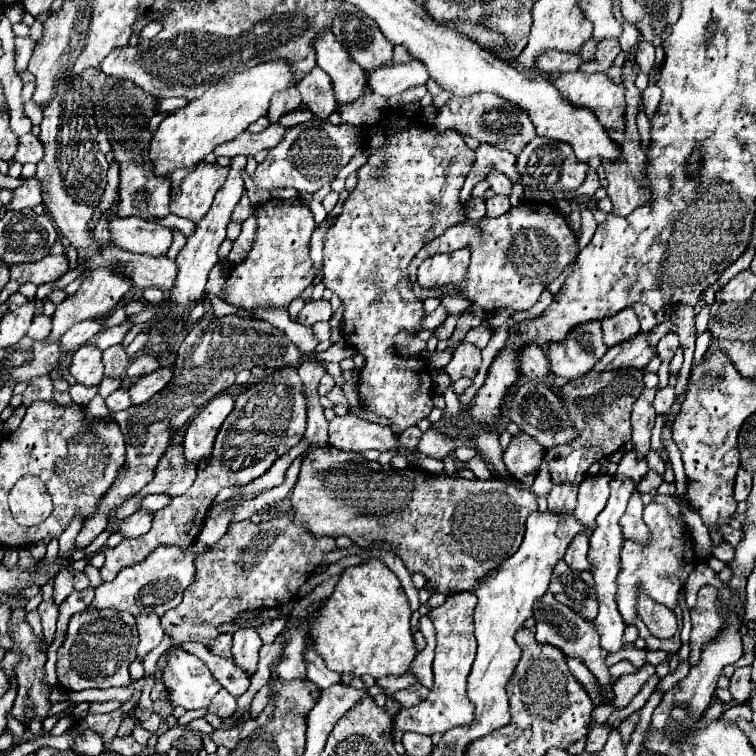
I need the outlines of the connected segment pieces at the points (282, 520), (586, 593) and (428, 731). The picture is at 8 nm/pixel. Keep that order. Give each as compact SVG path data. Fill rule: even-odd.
M293 510L261 524L253 524L251 520L233 522L229 532L195 560L195 584L183 592L183 602L161 618L165 634L173 638L173 648L179 648L181 642L187 640L207 646L219 636L217 628L223 622L231 622L235 614L289 604L315 566L319 566L333 548L333 536L311 534L305 526L295 522Z
M561 560L553 570L549 590L557 600L561 600L583 618L595 620L599 606L591 572L575 572Z
M471 592L449 596L441 606L429 610L429 618L437 632L437 652L433 662L435 686L429 698L413 708L401 708L395 716L395 728L403 732L416 732L431 736L435 732L445 734L447 730L470 724L474 719L474 704L467 698L467 678L475 659L474 612L478 603Z

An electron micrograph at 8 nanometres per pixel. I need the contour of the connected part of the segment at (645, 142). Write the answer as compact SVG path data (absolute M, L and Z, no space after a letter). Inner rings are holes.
M641 110L639 116L637 116L637 126L639 126L639 134L641 134L641 148L645 152L649 152L649 128L651 128L651 122L649 118L645 116L645 112Z

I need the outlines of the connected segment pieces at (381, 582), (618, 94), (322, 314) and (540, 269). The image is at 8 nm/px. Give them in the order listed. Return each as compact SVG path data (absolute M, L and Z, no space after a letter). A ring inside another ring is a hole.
M367 560L361 566L345 568L345 572L339 578L339 584L335 586L335 592L331 594L331 598L323 602L321 610L313 620L311 638L315 652L325 660L327 668L337 674L353 674L359 678L363 674L369 674L373 678L403 676L409 674L411 662L417 656L413 632L409 628L409 618L411 608L397 576L381 560Z
M569 72L549 78L557 90L577 106L587 106L595 112L597 120L605 128L623 128L625 114L625 90L613 84L605 74Z
M317 300L317 302L307 302L303 310L297 316L299 324L315 324L319 320L329 320L331 318L331 304L327 300Z
M521 202L519 208L511 208L499 218L485 216L481 220L467 220L465 224L451 226L449 230L445 230L443 236L421 248L409 266L413 292L421 300L451 292L447 288L425 290L423 286L419 286L417 268L421 266L421 262L433 254L451 252L465 246L471 248L471 264L467 276L459 284L459 294L487 312L497 308L507 308L511 312L529 310L539 300L545 286L557 280L565 266L571 264L579 252L577 238L567 226L563 214L543 202Z

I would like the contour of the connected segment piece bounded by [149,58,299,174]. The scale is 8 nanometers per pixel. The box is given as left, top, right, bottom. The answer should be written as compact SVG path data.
M281 58L281 60L257 64L253 68L235 74L225 82L211 86L201 98L189 102L189 106L169 114L155 130L149 150L155 172L171 174L177 168L197 166L209 152L213 152L213 148L233 140L249 124L265 116L269 108L269 100L275 92L287 90L297 82L299 80L295 78L291 64Z

